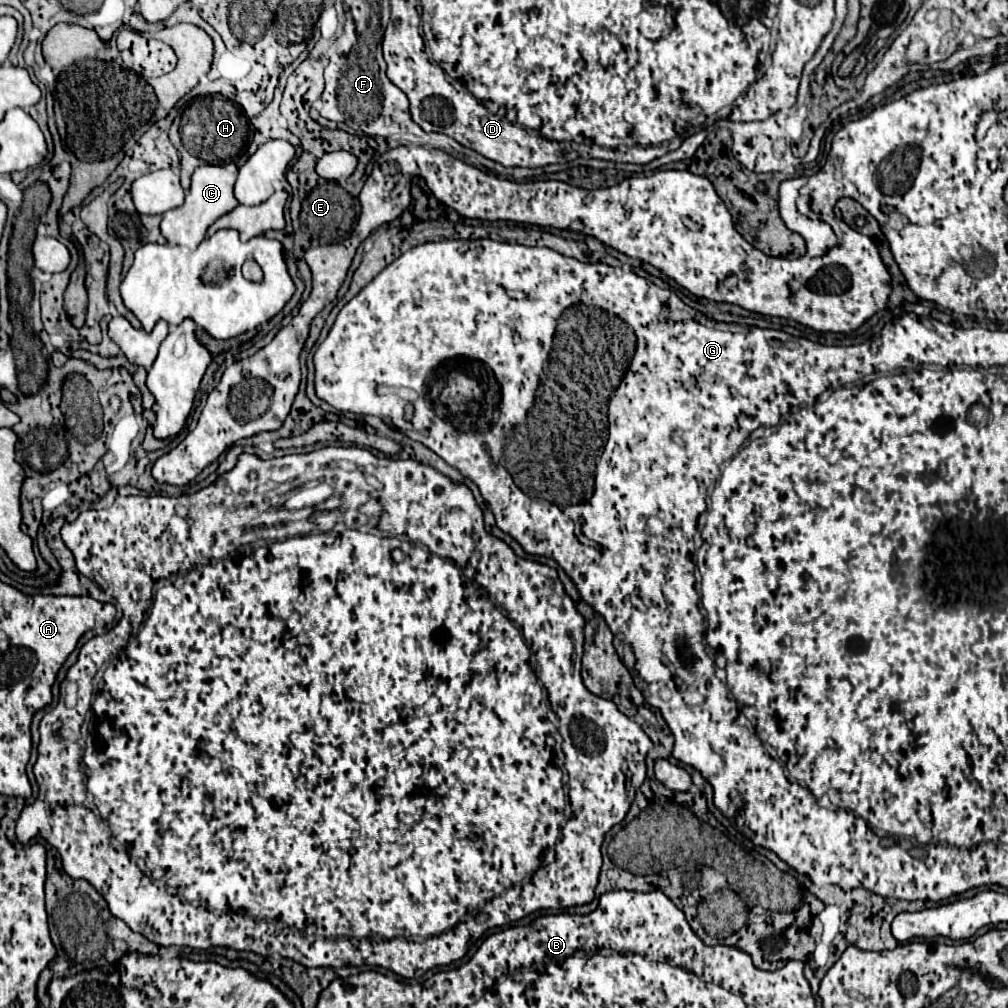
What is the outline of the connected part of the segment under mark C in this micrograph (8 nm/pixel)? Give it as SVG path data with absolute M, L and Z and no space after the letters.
M199 165L191 177L191 187L189 187L189 195L185 197L185 203L177 209L171 209L163 215L161 221L161 233L169 243L175 245L187 245L191 249L195 249L203 237L207 227L217 221L221 215L229 213L231 209L235 209L239 205L239 201L233 197L233 183L235 183L235 173L227 171L225 165Z

